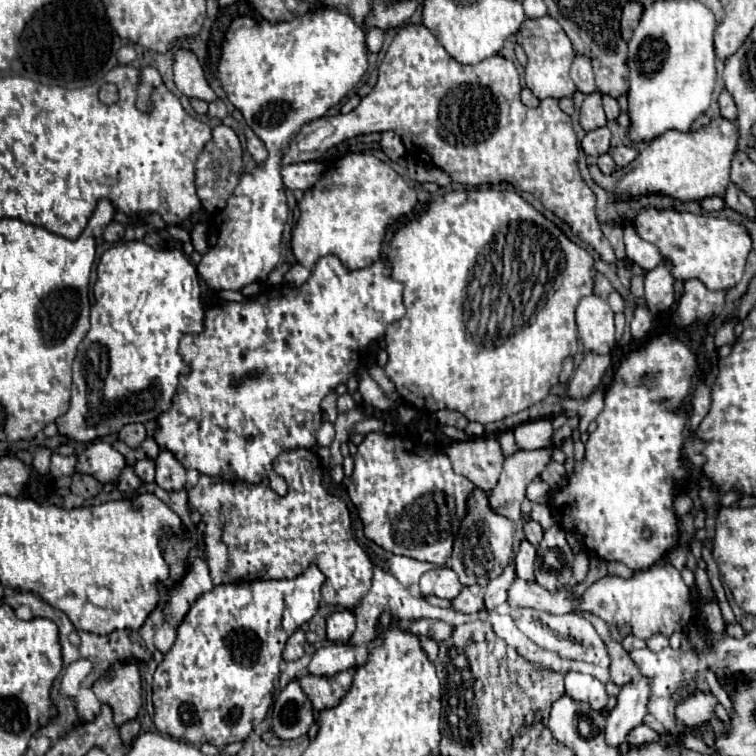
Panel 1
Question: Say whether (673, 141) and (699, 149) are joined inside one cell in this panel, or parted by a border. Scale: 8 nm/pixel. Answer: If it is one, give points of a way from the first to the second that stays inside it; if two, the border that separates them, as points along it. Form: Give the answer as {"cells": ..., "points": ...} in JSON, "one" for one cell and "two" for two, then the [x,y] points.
{"cells":"one","points":[[685,141]]}

